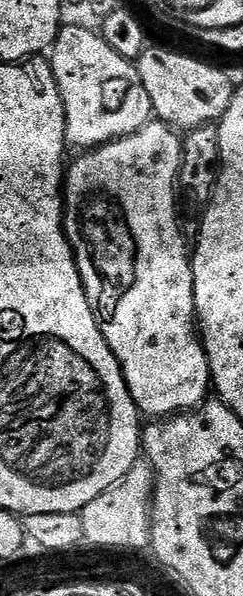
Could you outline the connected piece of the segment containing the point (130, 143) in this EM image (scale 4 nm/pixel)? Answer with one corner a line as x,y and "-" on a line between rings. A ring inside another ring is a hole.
150,122
142,130
138,130
134,134
129,136
123,136
121,140
111,140
108,144
101,144
99,148
93,148
91,150
84,150
79,153
80,156
76,161
69,163
66,168
66,175
64,177
64,232
68,236
69,242
72,244
72,253
76,255
76,265
80,271
80,277
84,283
84,292
88,295
88,300
92,303
92,307
96,313
97,320
100,321
100,329
102,334
106,338
106,342
110,346
110,350
114,354
114,358
118,358
120,363
120,369
122,374
126,378
126,386
130,390
130,394
134,398
137,408
140,409
141,413
148,418
167,418
177,414
183,414
185,412
193,411
200,407
204,403
206,397
210,392
210,385
212,383
212,371
208,365
208,355
204,349
204,342
200,339
198,331
198,321
196,318
196,307
194,306
194,274
192,273
192,257
190,255
190,244
184,241
184,232
180,229
180,220
176,217
176,208
178,209
178,185
176,179
180,173
180,163
184,157
184,141
181,133
177,129
169,128
168,125
159,122

